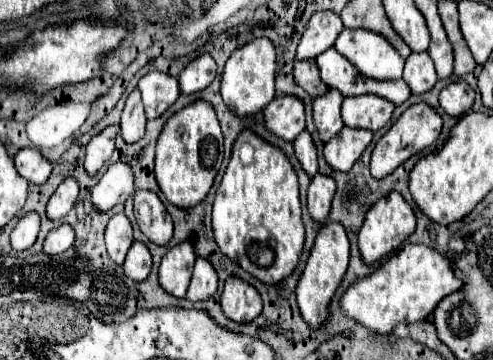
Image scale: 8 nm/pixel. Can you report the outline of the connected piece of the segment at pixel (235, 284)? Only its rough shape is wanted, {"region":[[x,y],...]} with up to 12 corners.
{"region":[[232,275],[224,283],[222,311],[236,323],[262,313],[262,297]]}

